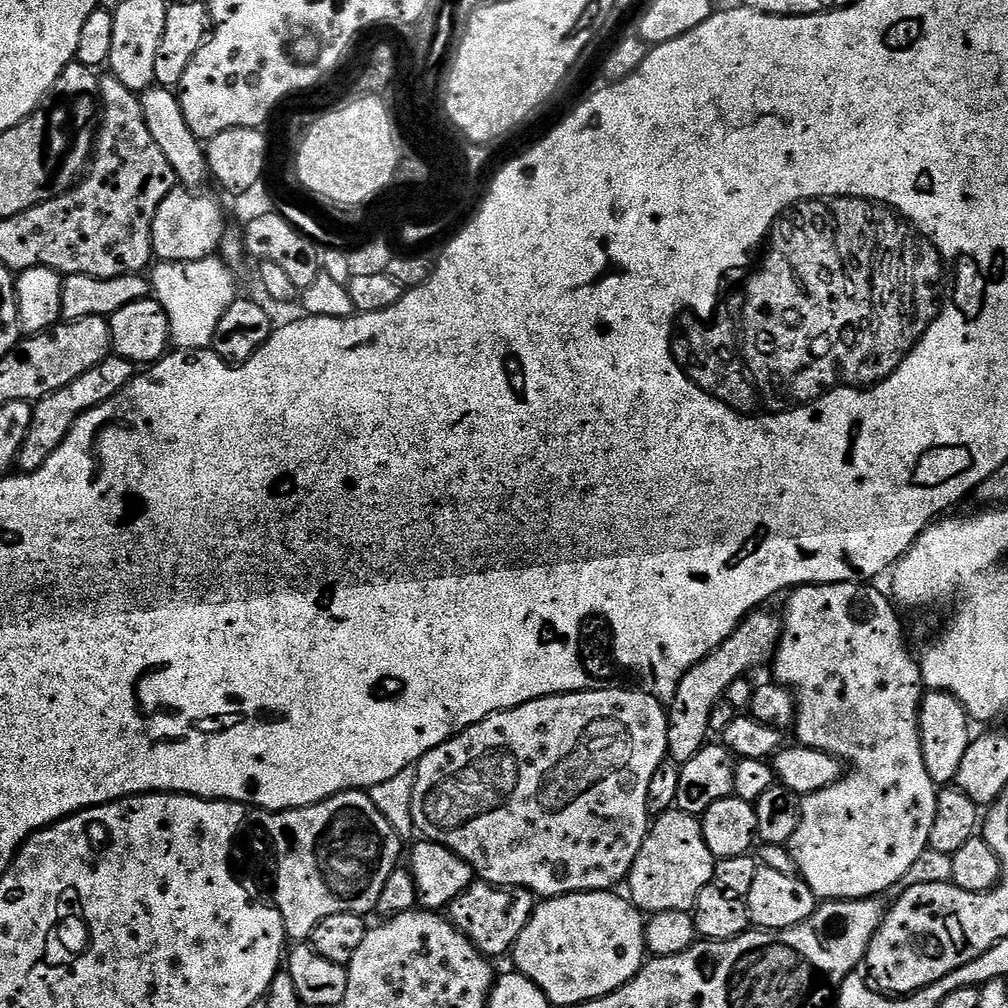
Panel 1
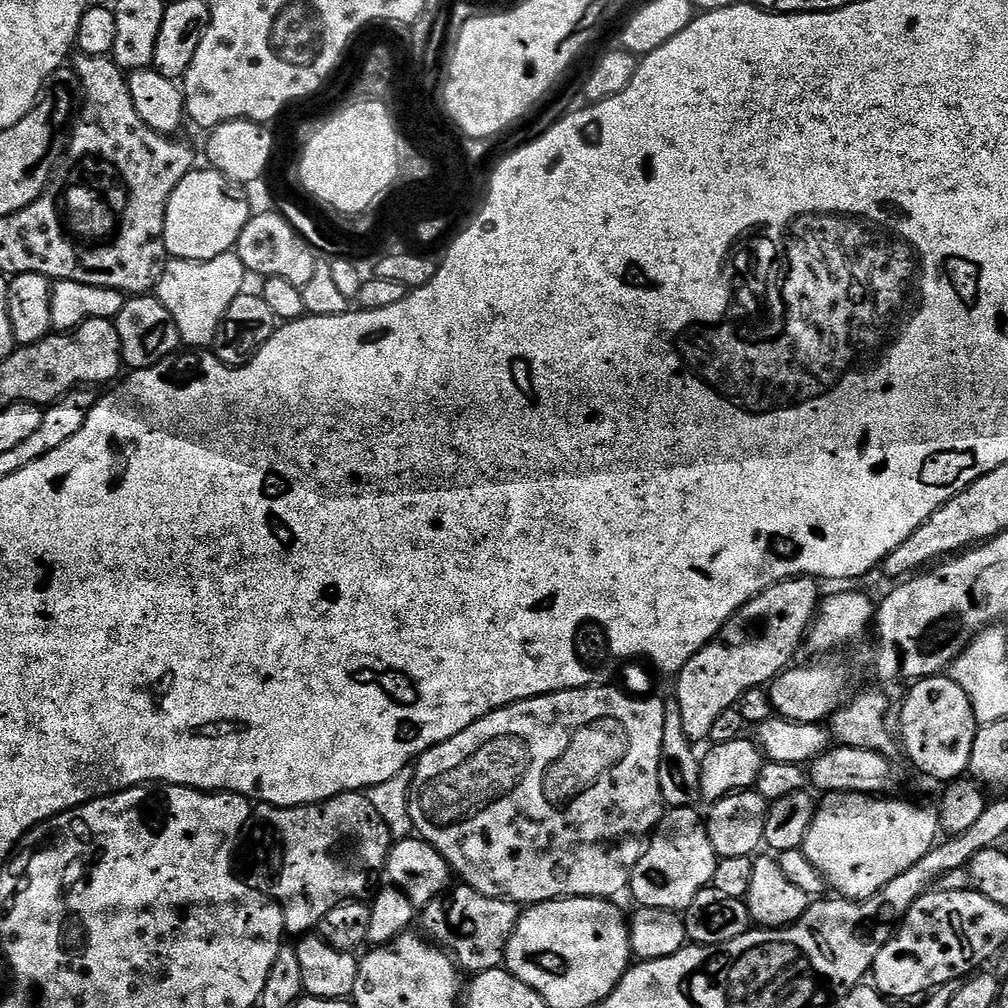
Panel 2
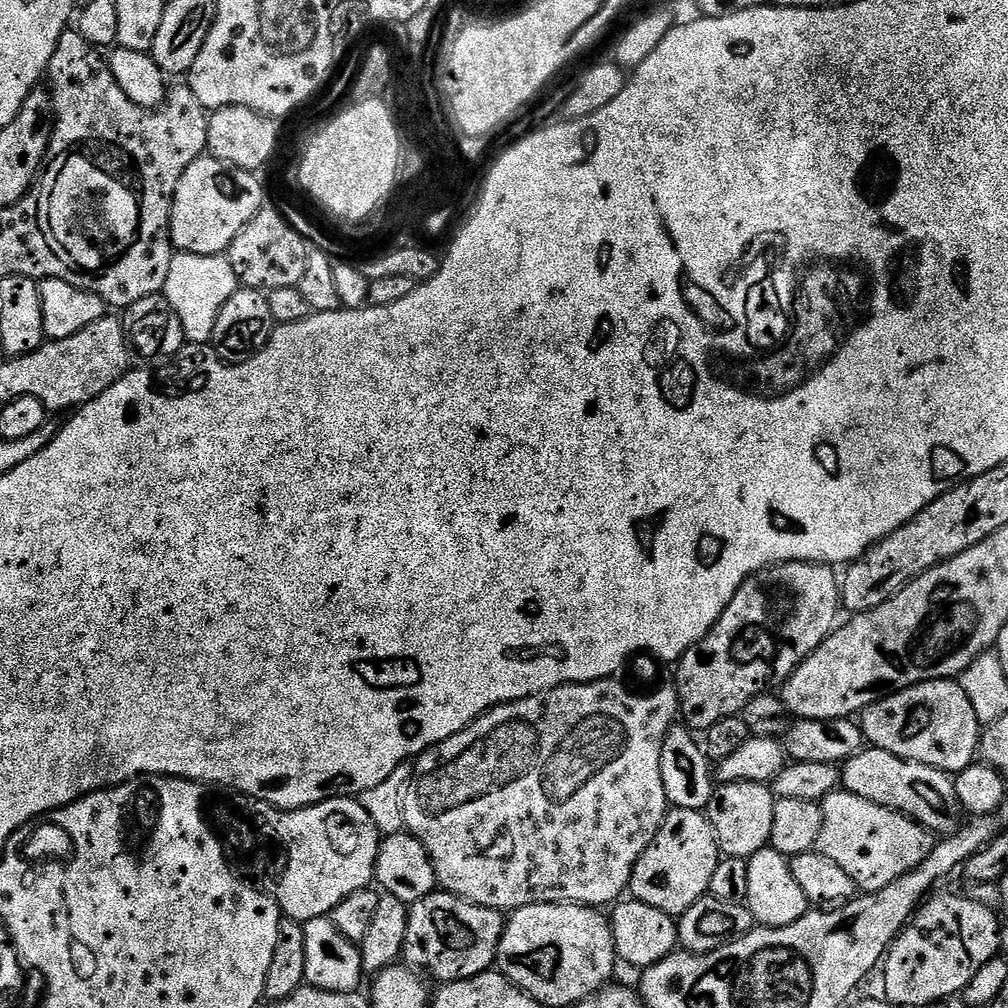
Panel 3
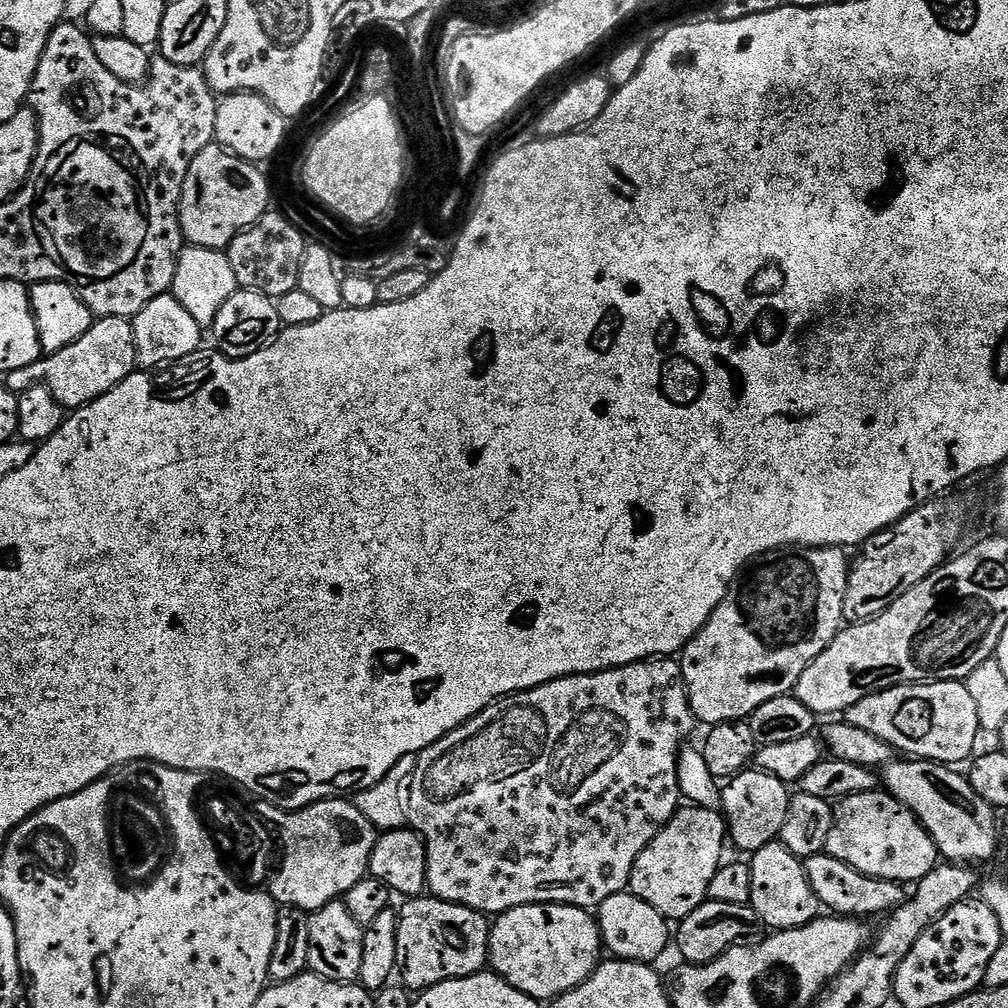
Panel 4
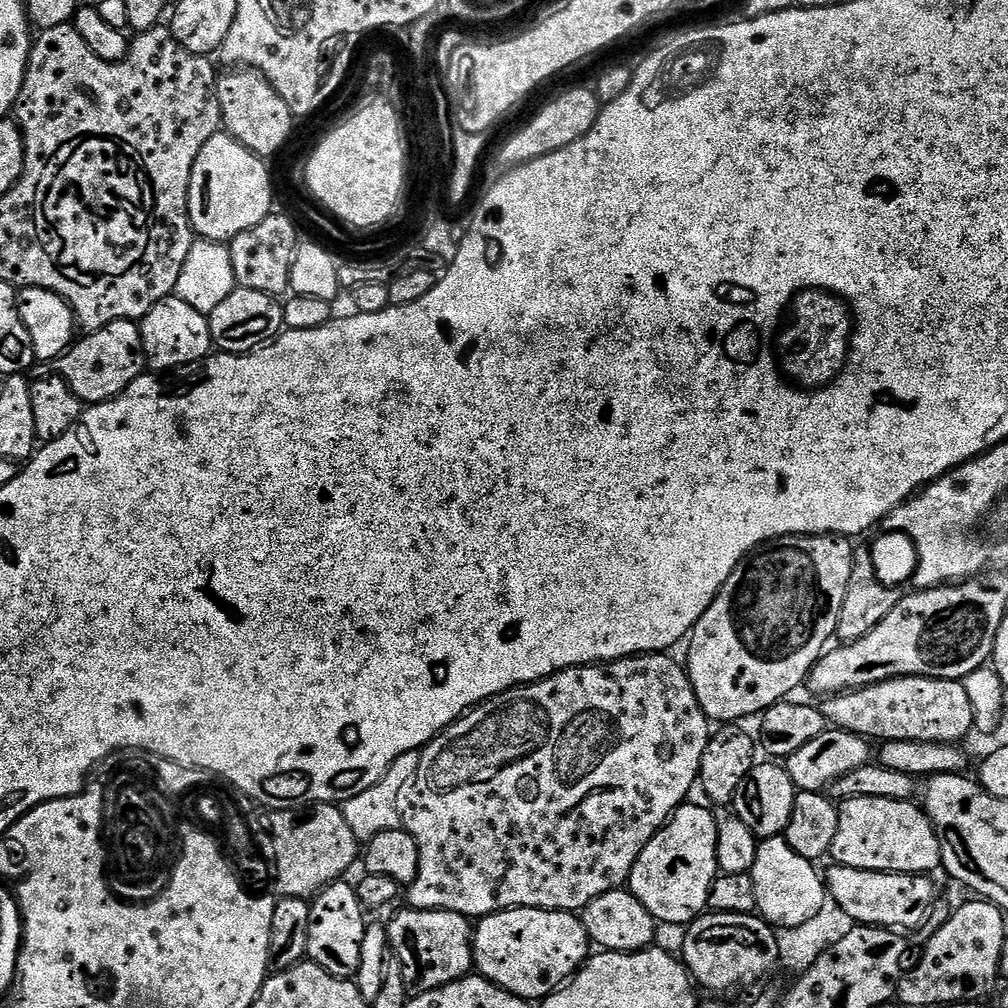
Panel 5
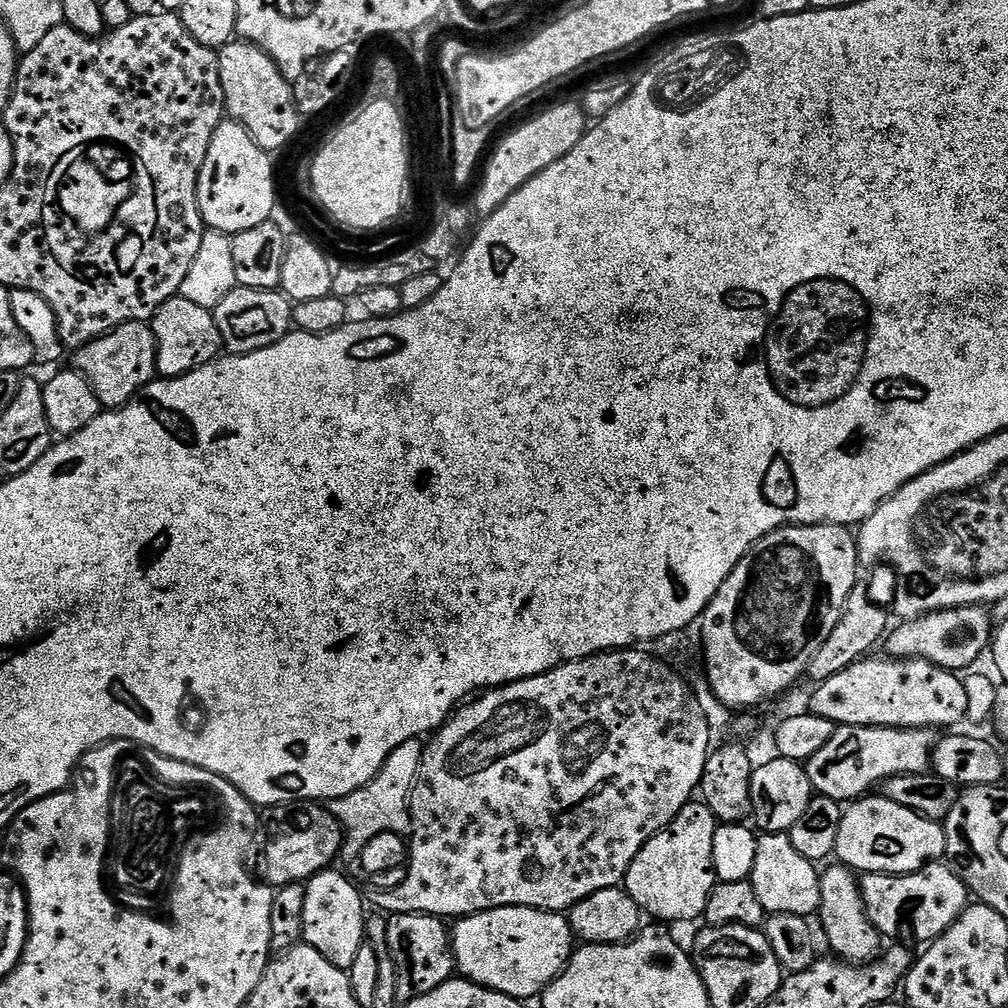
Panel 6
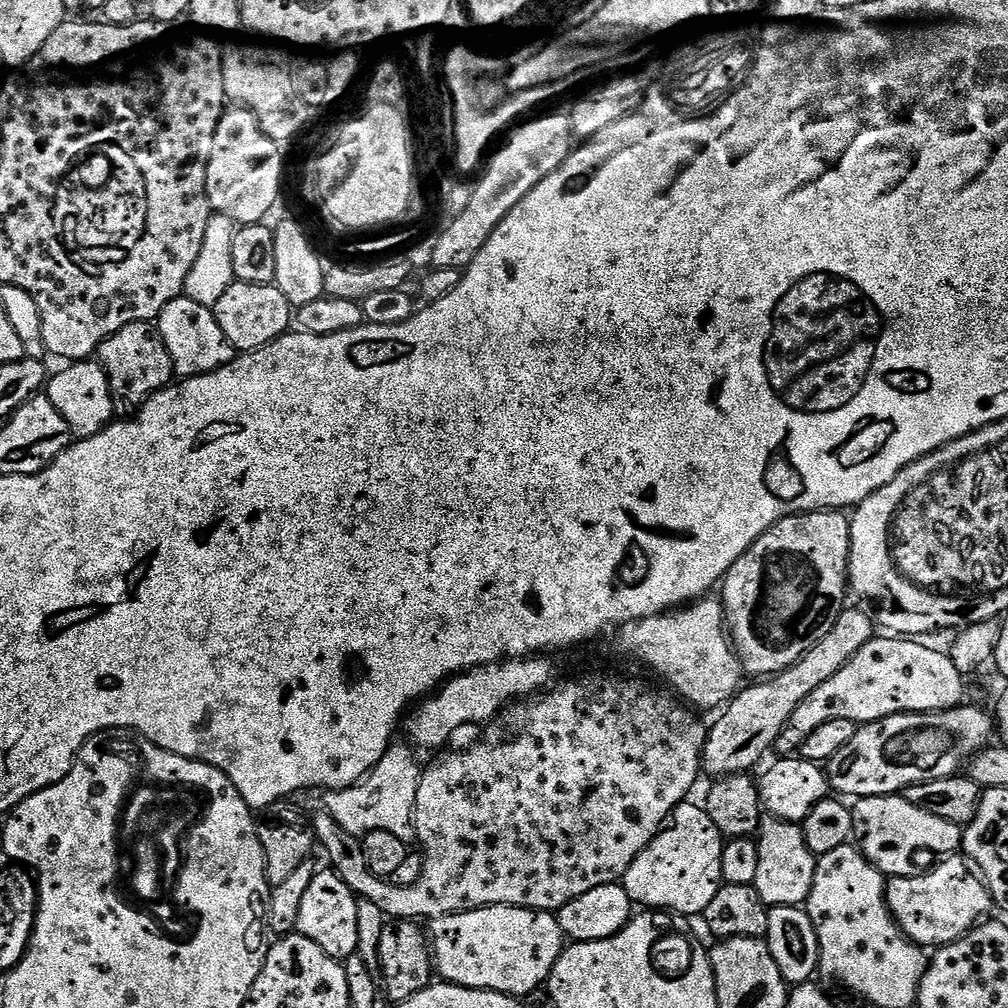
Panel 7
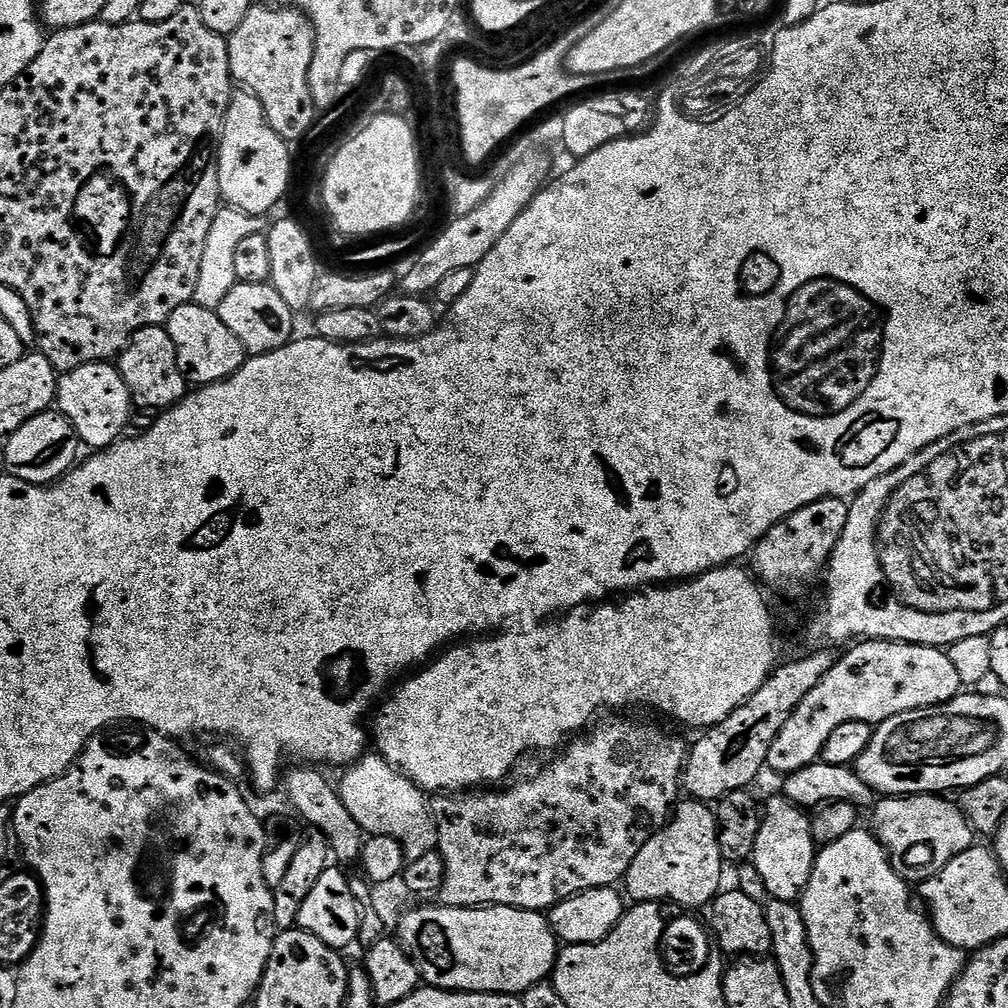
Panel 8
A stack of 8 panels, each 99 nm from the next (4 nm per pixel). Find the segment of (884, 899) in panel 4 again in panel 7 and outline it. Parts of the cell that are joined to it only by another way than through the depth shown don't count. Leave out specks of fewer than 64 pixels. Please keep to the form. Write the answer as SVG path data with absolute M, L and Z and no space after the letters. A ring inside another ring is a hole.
M953 854L941 859L937 864L940 864L937 868L932 868L921 876L919 874L893 876L887 881L884 889L888 908L892 911L892 917L895 918L898 927L904 931L909 940L913 940L925 950L944 948L947 944L961 940L989 915L988 911L993 911L994 908L994 901L988 893L987 884L984 883L979 871L974 870L973 865L963 855Z

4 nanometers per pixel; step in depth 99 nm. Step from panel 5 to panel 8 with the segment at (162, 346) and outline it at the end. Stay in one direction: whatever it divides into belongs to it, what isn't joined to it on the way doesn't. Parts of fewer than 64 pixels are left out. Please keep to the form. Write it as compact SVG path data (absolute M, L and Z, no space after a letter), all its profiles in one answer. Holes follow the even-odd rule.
M194 302L183 304L170 314L166 327L178 354L178 370L182 370L189 385L203 386L228 380L244 365L246 353L242 342L238 342L226 322L222 322L219 311L203 308Z

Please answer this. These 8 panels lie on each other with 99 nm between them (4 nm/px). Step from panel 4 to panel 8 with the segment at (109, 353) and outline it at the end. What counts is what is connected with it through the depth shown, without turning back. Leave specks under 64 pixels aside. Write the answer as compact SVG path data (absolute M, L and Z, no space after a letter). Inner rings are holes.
M167 327L143 328L134 333L118 357L118 367L122 382L126 382L132 395L133 405L137 409L145 408L151 414L172 408L190 391L188 379L182 374L182 370L178 370L178 354Z

